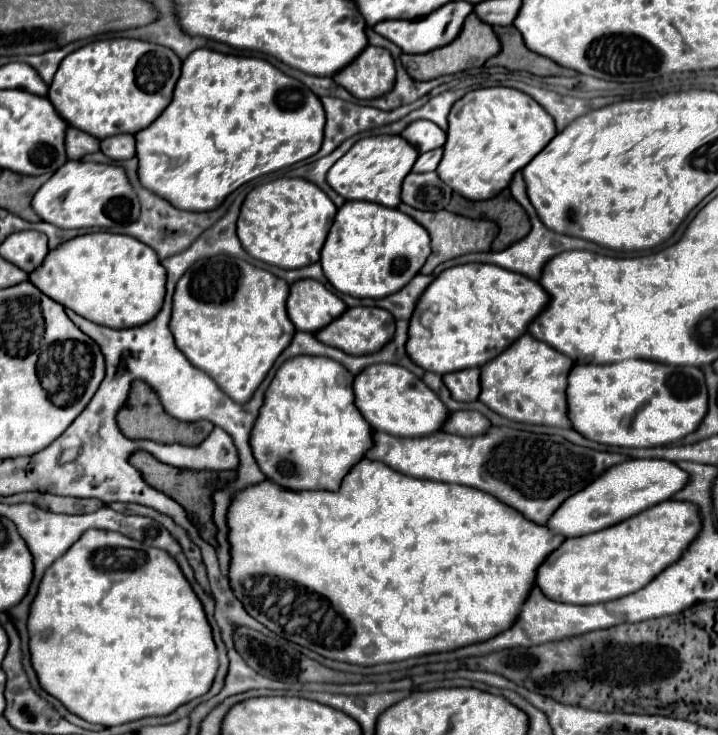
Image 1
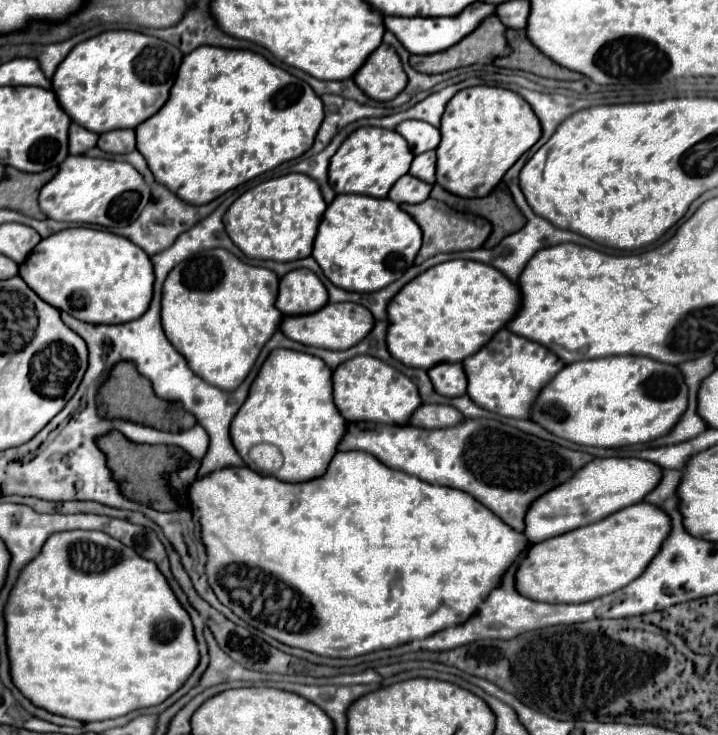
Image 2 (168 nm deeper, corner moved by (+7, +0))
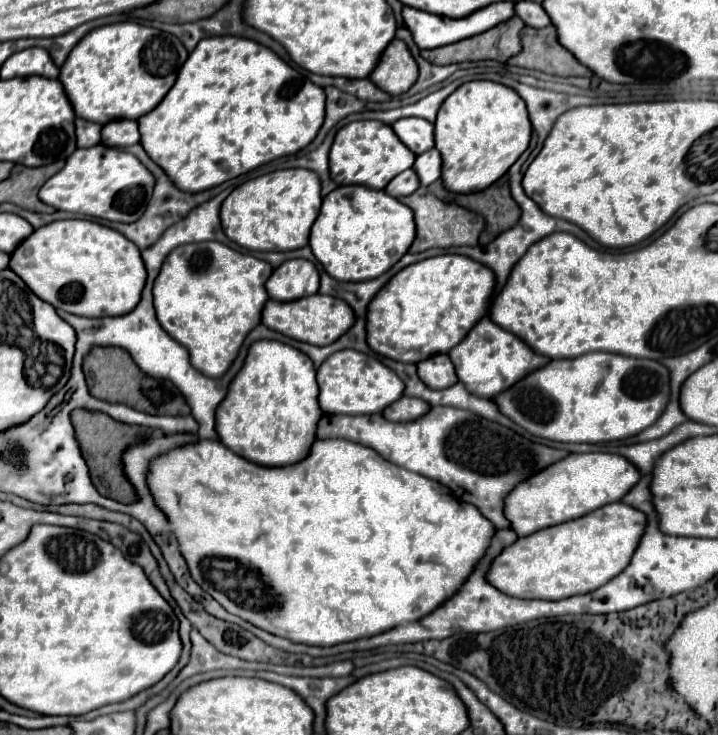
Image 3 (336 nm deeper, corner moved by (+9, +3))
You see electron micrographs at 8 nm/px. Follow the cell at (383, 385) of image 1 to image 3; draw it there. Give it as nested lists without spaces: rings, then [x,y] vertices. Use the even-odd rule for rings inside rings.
[[[338,350],[316,370],[318,404],[330,414],[380,414],[404,392],[404,382],[380,360],[358,350]]]

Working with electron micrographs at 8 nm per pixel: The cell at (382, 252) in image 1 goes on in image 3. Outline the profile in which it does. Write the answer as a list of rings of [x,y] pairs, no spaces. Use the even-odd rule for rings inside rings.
[[[338,186],[324,200],[310,232],[310,248],[324,270],[344,282],[362,282],[384,274],[410,248],[416,234],[412,210],[386,194],[366,186]]]

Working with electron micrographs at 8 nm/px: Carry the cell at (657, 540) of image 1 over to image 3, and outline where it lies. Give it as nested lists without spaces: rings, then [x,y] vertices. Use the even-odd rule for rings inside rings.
[[[624,502],[602,506],[602,510],[564,522],[562,526],[550,526],[550,530],[538,530],[538,534],[518,538],[492,560],[486,580],[516,598],[562,600],[592,592],[628,566],[644,526],[646,516]]]

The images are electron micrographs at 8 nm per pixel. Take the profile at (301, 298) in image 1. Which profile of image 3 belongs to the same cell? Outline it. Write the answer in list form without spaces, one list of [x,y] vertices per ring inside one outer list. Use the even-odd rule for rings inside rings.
[[[304,258],[282,262],[266,280],[268,296],[280,302],[316,294],[318,286],[320,286],[318,270],[312,262]]]

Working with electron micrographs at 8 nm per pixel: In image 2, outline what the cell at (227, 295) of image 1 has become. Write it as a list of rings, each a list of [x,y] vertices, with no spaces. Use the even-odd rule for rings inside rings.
[[[208,249],[184,259],[164,281],[162,327],[168,341],[188,361],[192,371],[222,391],[234,391],[252,371],[262,347],[280,329],[282,313],[276,309],[278,275],[264,267],[242,263],[226,249]]]

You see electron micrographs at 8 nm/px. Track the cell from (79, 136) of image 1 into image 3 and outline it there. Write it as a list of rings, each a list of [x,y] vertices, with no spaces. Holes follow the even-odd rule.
[[[76,118],[76,136],[78,136],[78,148],[90,148],[100,142],[100,130],[102,126],[96,122],[88,122],[82,118]]]

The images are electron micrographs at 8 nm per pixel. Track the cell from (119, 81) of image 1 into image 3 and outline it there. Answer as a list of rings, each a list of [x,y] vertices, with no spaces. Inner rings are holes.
[[[116,22],[94,28],[66,58],[60,82],[74,106],[76,116],[108,124],[118,118],[138,120],[154,110],[174,86],[188,50],[174,34],[136,22]]]

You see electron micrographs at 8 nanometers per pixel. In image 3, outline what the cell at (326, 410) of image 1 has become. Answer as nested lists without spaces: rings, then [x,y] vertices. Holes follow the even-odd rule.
[[[256,340],[250,348],[248,348],[248,354],[246,354],[246,360],[240,368],[240,372],[234,376],[234,380],[230,382],[228,386],[228,394],[226,398],[216,406],[216,434],[218,434],[218,440],[230,448],[232,452],[236,452],[238,456],[250,460],[250,462],[256,462],[256,464],[262,464],[262,466],[286,466],[286,464],[292,464],[292,462],[298,462],[302,460],[310,450],[310,444],[312,440],[316,438],[316,422],[320,418],[320,410],[318,410],[318,384],[314,382],[314,364],[310,364],[310,358],[306,358],[302,352],[298,352],[296,348],[292,346],[286,346],[278,340]]]

